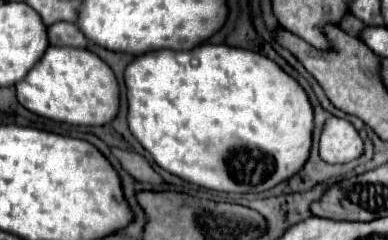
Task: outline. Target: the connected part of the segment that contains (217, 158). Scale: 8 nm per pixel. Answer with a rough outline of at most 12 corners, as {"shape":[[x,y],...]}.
{"shape":[[228,45],[126,67],[128,125],[224,193],[296,175],[314,109]]}

